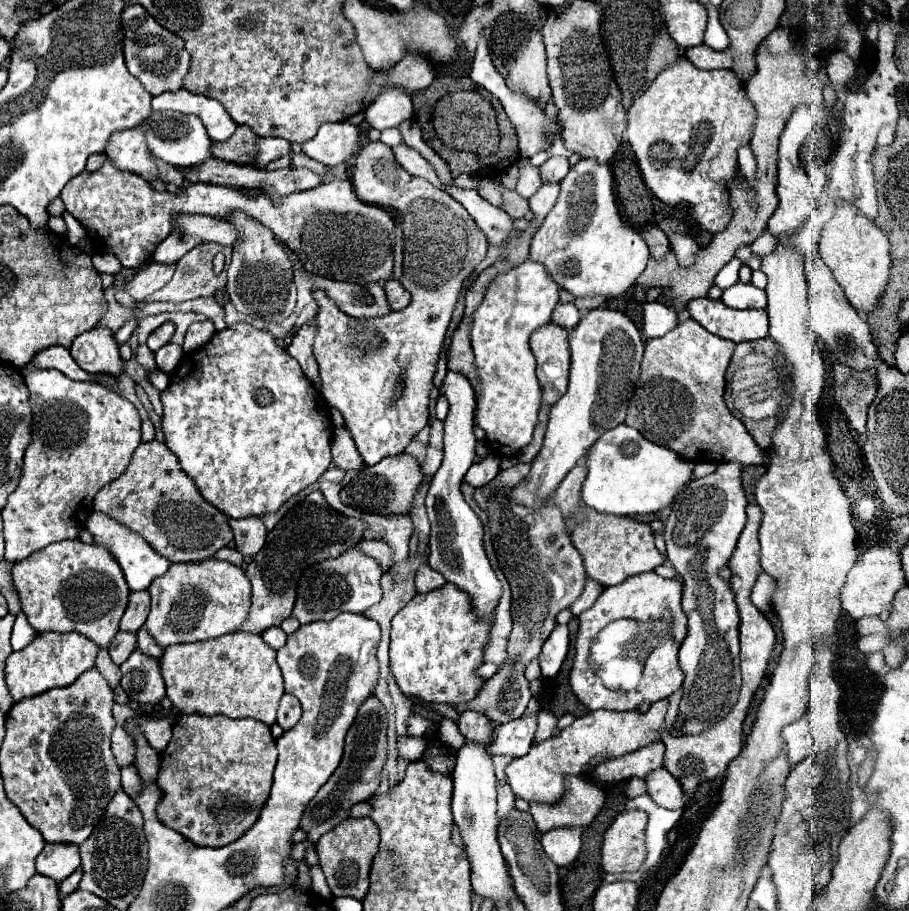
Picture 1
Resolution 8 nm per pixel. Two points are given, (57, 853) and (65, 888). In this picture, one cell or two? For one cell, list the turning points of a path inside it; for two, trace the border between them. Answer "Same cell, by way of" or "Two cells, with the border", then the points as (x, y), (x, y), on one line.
Two cells, with the border (59, 883), (63, 882), (66, 878), (69, 878), (72, 875), (72, 872), (75, 872), (79, 867), (81, 867)

